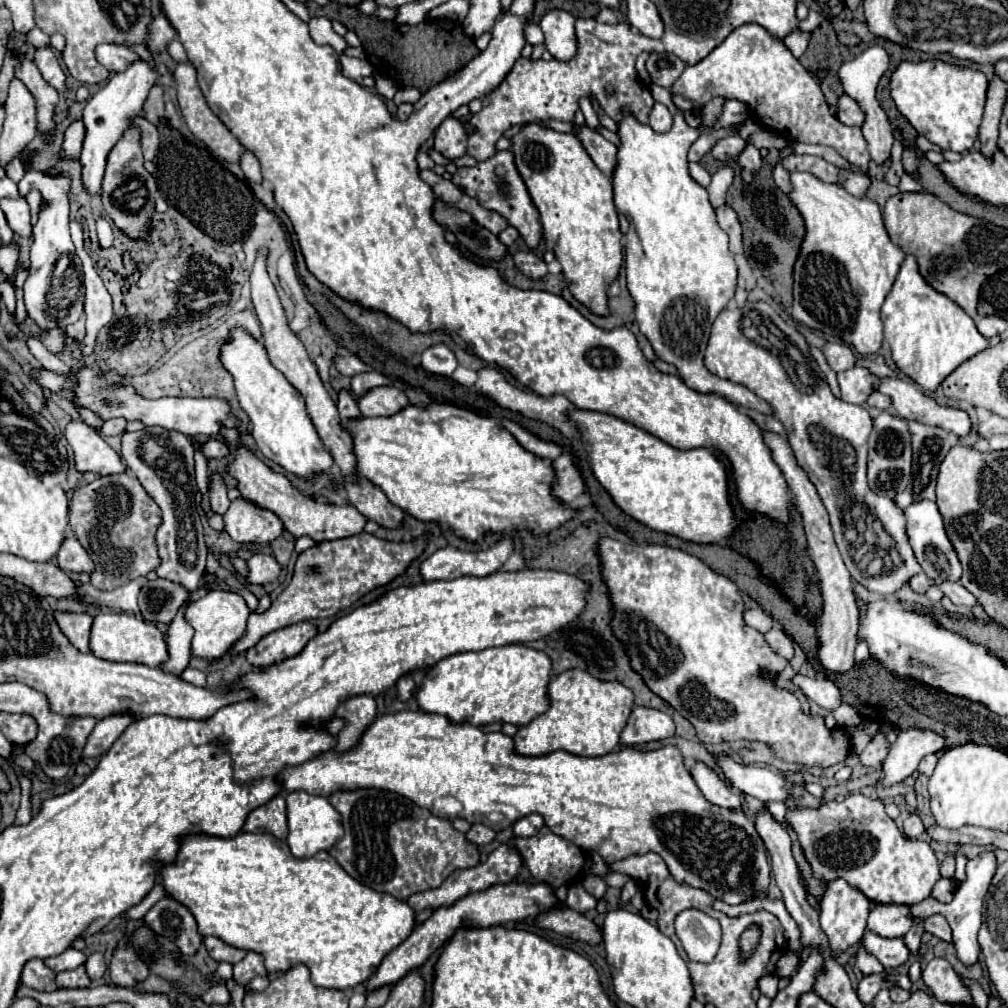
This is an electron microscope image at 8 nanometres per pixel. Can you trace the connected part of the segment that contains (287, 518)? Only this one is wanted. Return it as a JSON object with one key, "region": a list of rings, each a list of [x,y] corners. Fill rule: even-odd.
{"region":[[[223,428],[219,436],[225,438],[225,444],[233,456],[231,464],[227,466],[227,474],[237,480],[237,490],[241,496],[249,502],[253,502],[259,508],[267,508],[279,516],[283,522],[285,530],[291,532],[295,538],[309,536],[315,542],[325,542],[325,540],[337,540],[337,538],[347,538],[353,534],[359,534],[367,522],[367,518],[353,506],[329,506],[329,504],[317,504],[307,496],[295,494],[289,480],[283,474],[273,472],[263,460],[259,460],[249,448],[243,446],[239,432],[235,428]]]}

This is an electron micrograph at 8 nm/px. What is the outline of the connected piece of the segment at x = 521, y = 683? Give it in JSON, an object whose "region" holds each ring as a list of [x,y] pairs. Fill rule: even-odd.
{"region":[[[507,644],[499,648],[487,648],[481,652],[461,652],[439,660],[425,676],[421,690],[417,692],[419,708],[431,714],[443,714],[451,722],[469,722],[473,726],[483,726],[491,722],[511,722],[515,726],[529,724],[535,716],[547,712],[549,708],[549,680],[551,680],[551,660],[547,654],[523,644]]]}

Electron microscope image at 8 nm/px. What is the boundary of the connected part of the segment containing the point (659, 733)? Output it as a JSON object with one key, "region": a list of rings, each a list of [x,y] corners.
{"region":[[[635,706],[625,730],[621,732],[621,744],[633,746],[651,740],[663,740],[675,734],[675,722],[665,712],[655,708]]]}

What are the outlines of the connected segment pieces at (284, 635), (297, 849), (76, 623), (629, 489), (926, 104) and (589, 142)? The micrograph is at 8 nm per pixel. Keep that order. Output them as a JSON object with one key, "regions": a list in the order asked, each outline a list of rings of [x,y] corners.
{"regions":[[[[297,622],[285,628],[279,628],[263,636],[255,648],[247,650],[247,660],[253,666],[271,666],[285,658],[299,654],[305,644],[317,634],[317,628],[311,622]]],[[[295,790],[289,792],[285,800],[287,800],[287,822],[289,822],[287,844],[295,858],[311,858],[321,850],[329,850],[343,836],[341,814],[329,804],[325,796],[313,796],[303,790]]],[[[55,612],[55,620],[61,628],[61,632],[69,638],[69,642],[79,648],[81,652],[89,652],[89,634],[91,634],[91,624],[93,616],[89,614],[79,614],[79,612]]],[[[573,410],[569,412],[575,426],[581,430],[585,450],[593,464],[593,474],[601,482],[601,486],[611,494],[615,504],[641,524],[679,536],[697,544],[719,544],[729,540],[737,532],[737,520],[733,506],[729,502],[727,490],[727,470],[725,466],[711,454],[709,448],[693,448],[693,450],[677,450],[657,436],[603,412],[589,410]]],[[[905,60],[893,72],[889,90],[897,110],[929,142],[953,152],[967,152],[973,146],[979,132],[987,92],[987,78],[981,70],[947,64],[943,60]]],[[[583,124],[581,128],[577,128],[575,136],[579,136],[583,148],[589,152],[589,156],[593,158],[593,162],[597,164],[597,168],[603,170],[607,176],[611,176],[613,168],[615,168],[617,146],[611,144],[609,140],[605,140],[597,130],[589,128],[587,124]]]]}

